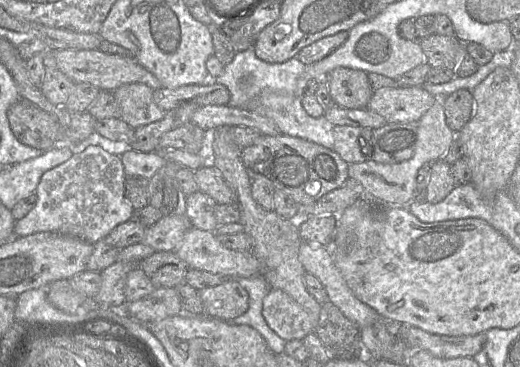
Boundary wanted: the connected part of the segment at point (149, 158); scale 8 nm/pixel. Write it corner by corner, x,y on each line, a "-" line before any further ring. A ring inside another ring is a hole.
123,146
120,159
125,177
143,177
148,180
167,164
167,161
156,152
138,152
132,149
131,146

